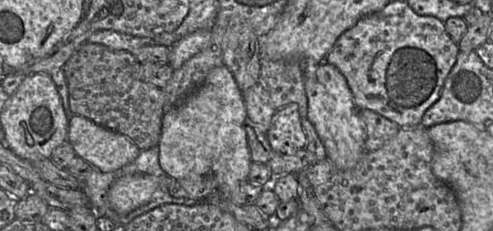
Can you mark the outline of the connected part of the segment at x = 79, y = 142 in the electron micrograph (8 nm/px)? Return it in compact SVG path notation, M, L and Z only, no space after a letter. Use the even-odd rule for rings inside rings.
M77 114L68 119L66 140L77 156L102 172L111 172L130 163L140 152L126 135Z

